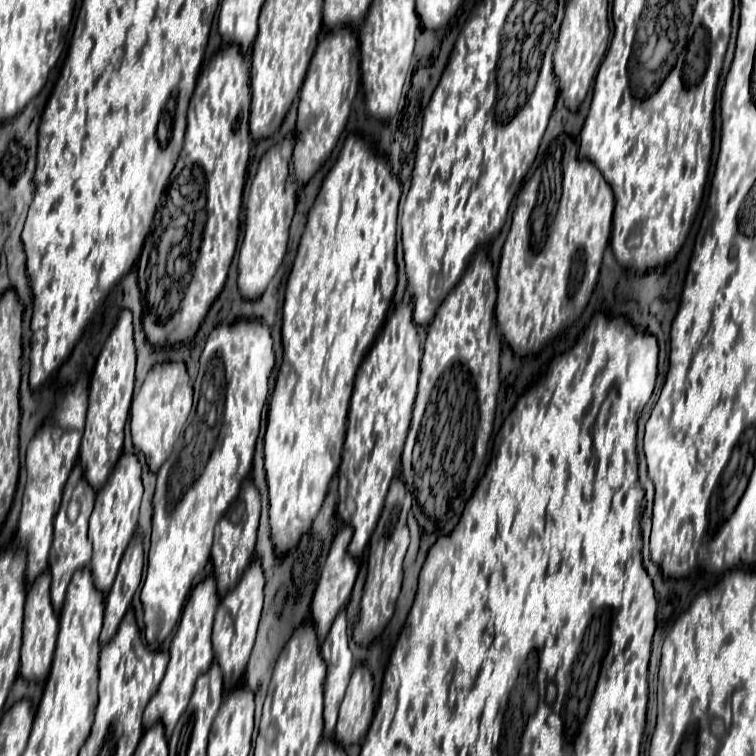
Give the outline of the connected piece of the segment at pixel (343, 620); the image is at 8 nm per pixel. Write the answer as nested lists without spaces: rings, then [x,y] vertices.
[[[345,607],[337,613],[327,639],[321,645],[321,657],[327,665],[325,677],[325,731],[323,737],[331,739],[335,735],[335,723],[339,705],[345,695],[345,687],[353,669],[353,655],[349,651],[349,635],[347,635],[347,613]]]

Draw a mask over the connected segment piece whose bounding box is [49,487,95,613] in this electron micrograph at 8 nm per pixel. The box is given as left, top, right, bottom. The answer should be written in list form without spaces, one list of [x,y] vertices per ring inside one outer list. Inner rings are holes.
[[[65,487],[63,489],[63,501],[61,501],[59,513],[55,517],[55,535],[53,535],[53,545],[51,545],[51,553],[49,553],[49,571],[51,571],[51,577],[53,577],[53,583],[51,583],[51,603],[53,603],[57,613],[63,607],[65,589],[67,589],[67,585],[71,581],[71,575],[91,561],[91,541],[87,539],[87,521],[89,521],[89,515],[91,515],[91,507],[93,507],[91,501],[93,501],[95,491],[91,487],[85,489],[87,491],[85,493],[85,509],[87,509],[87,513],[83,511],[75,523],[67,519],[67,505],[69,505],[69,499],[71,499],[71,491],[73,491],[73,487]]]

